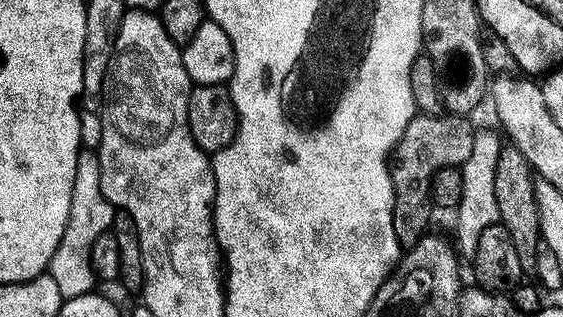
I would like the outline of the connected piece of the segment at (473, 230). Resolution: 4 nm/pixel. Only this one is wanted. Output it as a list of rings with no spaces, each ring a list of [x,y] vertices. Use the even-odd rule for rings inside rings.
[[[478,131],[475,138],[475,150],[471,150],[471,158],[467,158],[461,175],[461,205],[457,208],[457,240],[456,247],[462,261],[471,262],[476,258],[479,242],[483,234],[491,230],[491,226],[500,224],[499,198],[495,196],[495,182],[499,170],[499,160],[503,151],[502,137],[493,132]]]

